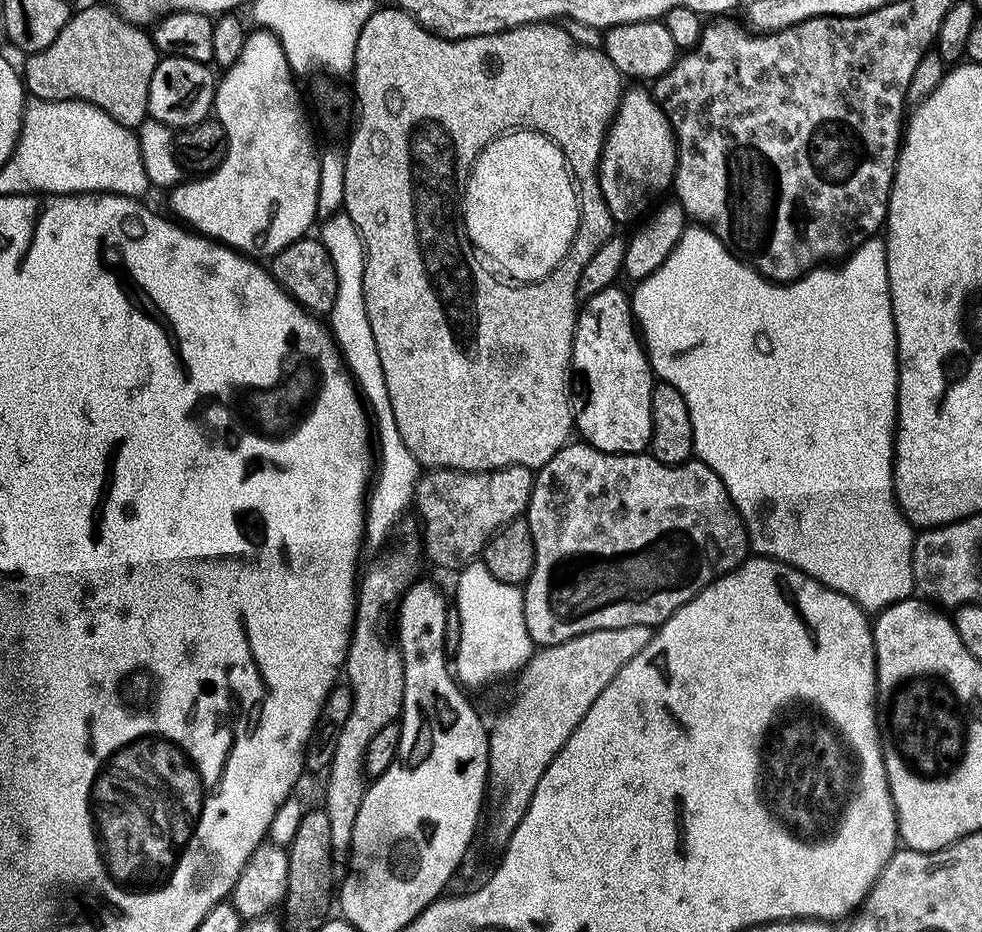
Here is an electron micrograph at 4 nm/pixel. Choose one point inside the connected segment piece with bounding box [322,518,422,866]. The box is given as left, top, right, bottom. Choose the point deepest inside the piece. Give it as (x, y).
(375, 674)

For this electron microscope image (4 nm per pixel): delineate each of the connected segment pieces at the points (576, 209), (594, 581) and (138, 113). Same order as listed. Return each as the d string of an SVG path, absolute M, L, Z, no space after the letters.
M513 130L505 132L502 136L497 136L484 146L484 149L476 156L472 163L472 172L468 175L466 183L462 188L462 223L464 231L469 240L472 241L473 249L485 252L502 271L506 272L511 281L515 283L532 283L540 281L548 276L560 265L562 258L570 250L570 246L576 237L576 231L580 225L580 197L572 169L568 166L568 160L564 157L564 151L559 148L553 140L544 135L543 132L533 132L531 130Z
M569 442L564 445L550 462L546 462L535 473L532 482L532 493L526 519L530 526L530 534L534 534L534 570L530 574L528 583L523 585L524 617L526 630L530 634L533 645L547 646L561 644L575 636L581 636L594 630L607 628L621 628L622 626L646 626L652 628L664 624L686 602L690 602L697 594L727 572L739 568L750 556L748 530L744 527L744 520L738 514L722 478L710 470L702 461L695 458L684 464L663 464L650 454L617 454L603 452L593 448L587 442Z
M92 4L89 8L73 11L72 17L62 26L58 38L46 46L46 50L33 52L22 64L22 83L29 93L38 100L84 100L88 104L106 110L122 126L139 129L149 119L148 99L150 98L150 78L158 53L151 35L141 25L131 24L124 19L115 7Z

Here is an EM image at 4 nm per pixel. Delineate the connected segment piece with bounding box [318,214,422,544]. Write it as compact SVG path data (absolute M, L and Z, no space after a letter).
M343 214L327 217L319 228L318 238L326 246L330 254L330 262L334 262L334 274L338 278L338 294L334 298L334 306L330 313L330 331L357 389L362 393L374 417L374 440L375 443L376 440L380 443L378 467L375 469L374 479L366 496L366 536L369 541L372 539L374 543L380 544L387 538L388 531L391 528L393 531L397 527L398 517L404 514L402 512L407 506L409 509L413 503L416 481L420 479L422 469L417 464L414 454L406 450L406 442L402 442L402 434L398 434L398 426L394 422L394 410L386 394L386 378L382 374L378 346L374 346L374 334L366 318L366 302L362 290L366 257L362 238L354 222L350 222L350 218Z

